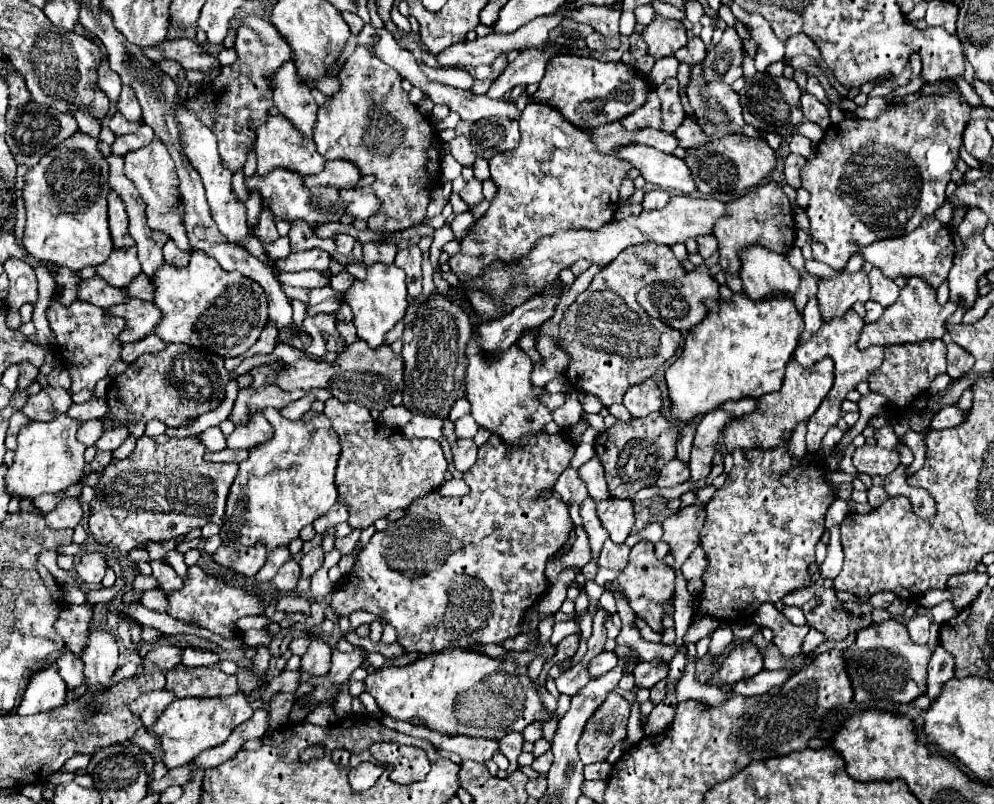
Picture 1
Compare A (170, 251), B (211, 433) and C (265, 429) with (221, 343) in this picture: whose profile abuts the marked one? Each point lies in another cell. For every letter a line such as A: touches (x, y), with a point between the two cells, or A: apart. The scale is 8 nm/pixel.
A: touches (180, 266)
B: apart
C: apart

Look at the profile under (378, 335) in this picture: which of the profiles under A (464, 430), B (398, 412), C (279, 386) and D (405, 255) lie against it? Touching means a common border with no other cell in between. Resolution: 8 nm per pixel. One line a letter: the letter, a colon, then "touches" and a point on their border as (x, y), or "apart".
A: apart
B: apart
C: touches (369, 345)
D: touches (405, 277)

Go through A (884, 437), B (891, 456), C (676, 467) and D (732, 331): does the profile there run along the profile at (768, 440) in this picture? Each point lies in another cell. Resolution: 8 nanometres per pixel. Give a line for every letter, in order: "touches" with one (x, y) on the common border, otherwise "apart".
A: apart
B: apart
C: apart
D: touches (781, 383)

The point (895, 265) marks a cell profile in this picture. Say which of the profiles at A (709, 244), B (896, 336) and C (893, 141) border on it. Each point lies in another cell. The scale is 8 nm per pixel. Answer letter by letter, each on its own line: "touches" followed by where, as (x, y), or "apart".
A: apart
B: touches (924, 281)
C: touches (896, 236)

